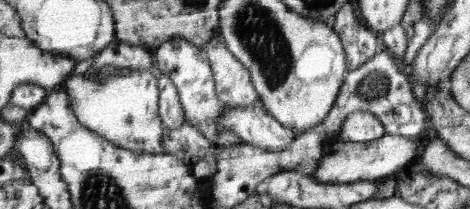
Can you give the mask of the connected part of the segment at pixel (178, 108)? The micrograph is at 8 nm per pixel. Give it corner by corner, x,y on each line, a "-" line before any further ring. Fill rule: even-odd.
166,75
158,77
158,87
161,88
160,105
161,119
168,130
178,129
186,122
186,111
182,98
178,93
178,87
174,85
174,80

